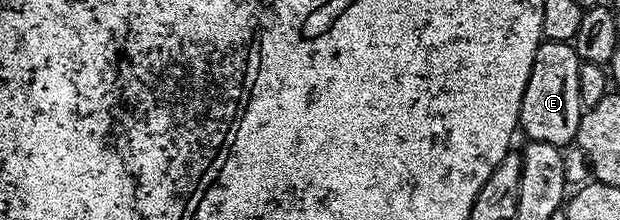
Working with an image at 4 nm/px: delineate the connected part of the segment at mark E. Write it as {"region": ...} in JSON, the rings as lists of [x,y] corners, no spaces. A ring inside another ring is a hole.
{"region":[[[540,40],[519,112],[519,129],[527,132],[526,136],[530,140],[560,147],[567,147],[567,144],[570,146],[574,142],[579,118],[583,116],[584,110],[579,103],[577,83],[580,64],[574,44]]]}

